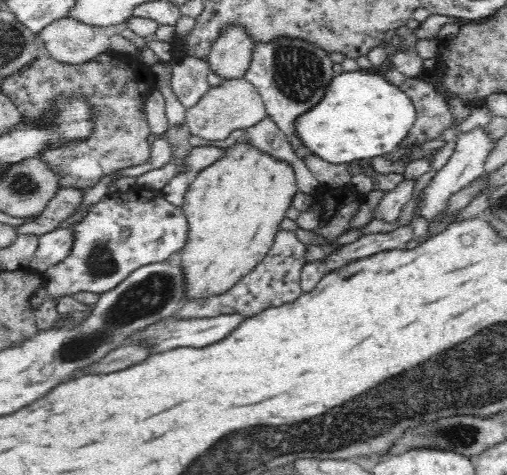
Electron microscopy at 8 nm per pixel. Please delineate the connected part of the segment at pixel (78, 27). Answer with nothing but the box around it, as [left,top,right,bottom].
[37,18,111,65]

